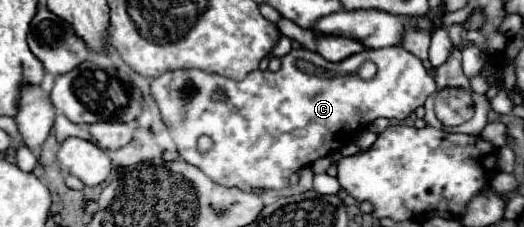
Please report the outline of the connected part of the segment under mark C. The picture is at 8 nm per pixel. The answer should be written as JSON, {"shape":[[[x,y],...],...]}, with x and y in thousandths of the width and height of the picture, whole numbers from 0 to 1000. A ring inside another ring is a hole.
{"shape":[[[765,203],[693,220],[639,282],[601,229],[571,211],[536,256],[536,300],[529,317],[483,308],[468,352],[441,352],[387,308],[334,308],[288,361],[288,423],[303,458],[307,520],[345,696],[376,731],[406,802],[460,837],[536,837],[552,819],[552,775],[559,758],[594,731],[605,696],[643,670],[716,520],[773,529],[830,405],[834,370],[826,335],[807,300],[796,247]],[[567,256],[635,300],[647,335],[620,352],[582,326],[563,300]],[[697,264],[716,273],[723,308],[712,352],[677,352],[674,317]],[[410,388],[426,388],[437,441],[410,449],[403,432]],[[387,590],[406,617],[406,652],[395,678],[376,670],[376,608]]]}

